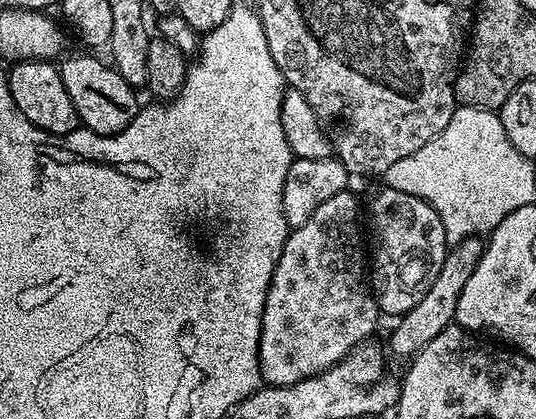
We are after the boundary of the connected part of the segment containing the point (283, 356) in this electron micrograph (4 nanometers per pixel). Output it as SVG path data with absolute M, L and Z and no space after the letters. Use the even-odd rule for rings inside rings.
M347 190L332 194L316 214L304 222L304 226L293 229L284 242L284 250L276 262L272 282L266 291L262 307L262 333L258 347L258 361L262 379L267 385L283 388L301 380L312 378L332 365L339 364L359 344L371 339L380 313L370 286L368 275L368 240L364 235L364 208Z

